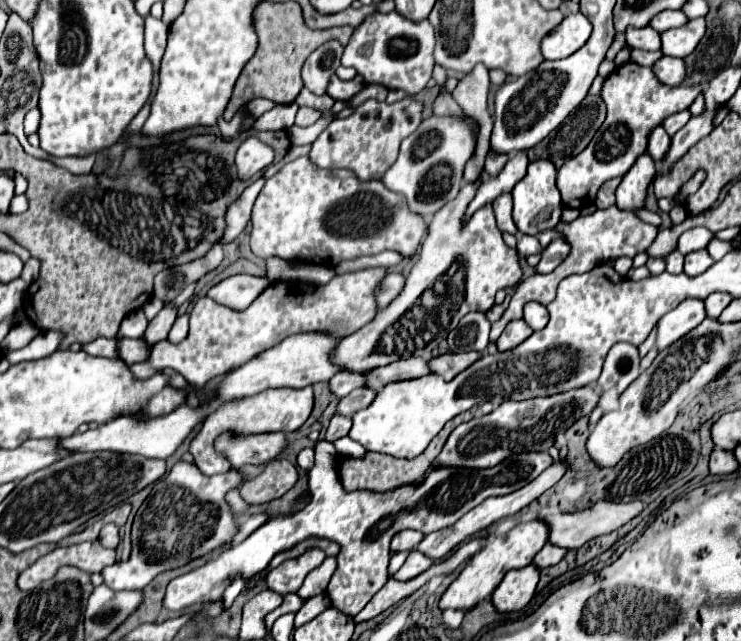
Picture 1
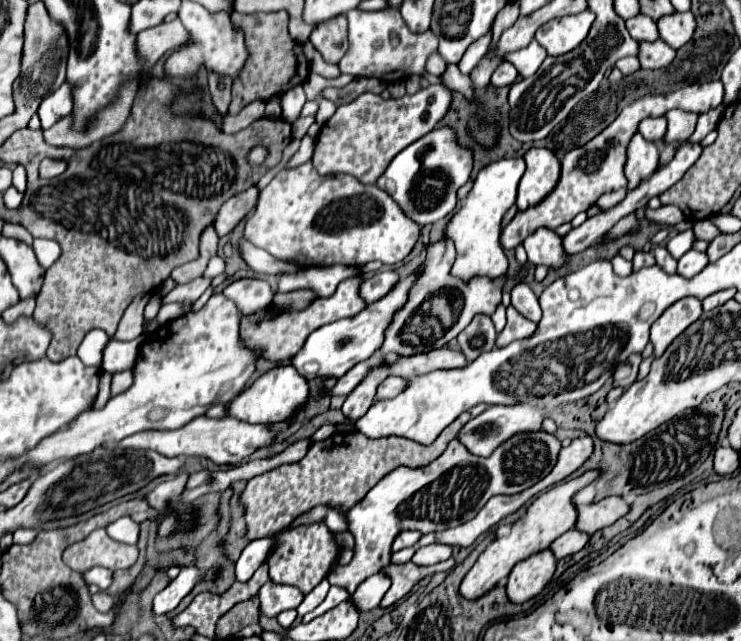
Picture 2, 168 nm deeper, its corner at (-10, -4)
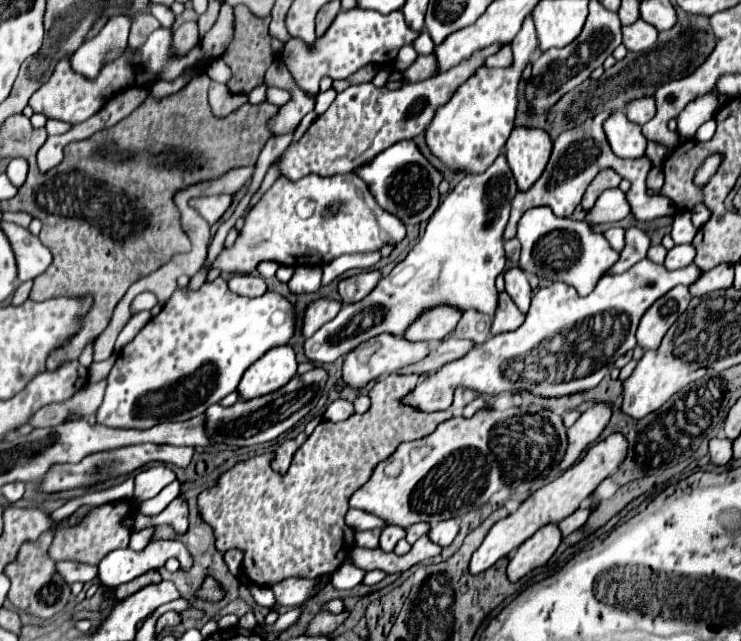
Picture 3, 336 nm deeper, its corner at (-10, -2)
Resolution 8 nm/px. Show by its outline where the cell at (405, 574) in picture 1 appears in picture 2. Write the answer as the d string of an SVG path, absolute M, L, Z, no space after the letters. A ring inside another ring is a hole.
M431 544L431 546L423 546L417 548L417 552L413 554L411 562L417 566L433 566L437 562L443 562L451 558L451 546L439 546L439 544Z

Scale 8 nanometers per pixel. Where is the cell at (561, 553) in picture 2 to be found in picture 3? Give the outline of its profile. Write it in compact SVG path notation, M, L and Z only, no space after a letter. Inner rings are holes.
M581 506L581 508L577 508L573 514L569 514L567 518L563 518L563 520L559 522L559 528L561 528L563 536L567 536L567 534L571 534L571 532L579 530L579 528L587 522L589 512L591 512L591 508L589 508L589 506Z

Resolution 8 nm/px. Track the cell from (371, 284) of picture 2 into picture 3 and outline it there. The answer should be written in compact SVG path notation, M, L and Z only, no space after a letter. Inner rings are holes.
M371 270L371 272L361 272L357 276L339 280L337 292L339 292L343 304L359 302L363 296L367 296L367 292L371 292L371 288L375 288L379 278L381 278L381 272L379 270Z

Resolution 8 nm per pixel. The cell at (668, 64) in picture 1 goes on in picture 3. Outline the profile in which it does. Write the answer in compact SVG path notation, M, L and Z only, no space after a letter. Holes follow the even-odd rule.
M637 20L629 26L621 26L621 32L623 32L623 44L627 46L627 50L633 52L645 52L657 40L655 26L647 24L645 20Z

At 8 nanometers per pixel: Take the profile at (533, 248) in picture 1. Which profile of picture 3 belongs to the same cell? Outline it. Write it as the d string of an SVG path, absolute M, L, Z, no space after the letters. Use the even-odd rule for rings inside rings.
M535 206L527 210L519 220L517 238L521 242L521 270L551 282L575 286L579 296L587 296L591 288L595 288L595 280L599 280L599 276L603 276L605 270L619 258L619 252L609 246L605 236L593 232L585 220L559 218L549 206Z

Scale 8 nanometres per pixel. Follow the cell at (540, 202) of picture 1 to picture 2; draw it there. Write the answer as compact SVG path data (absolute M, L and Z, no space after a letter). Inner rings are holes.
M531 148L525 154L525 162L527 170L521 178L517 194L519 210L527 210L545 200L547 194L551 194L551 190L557 186L561 176L559 158L547 148Z

